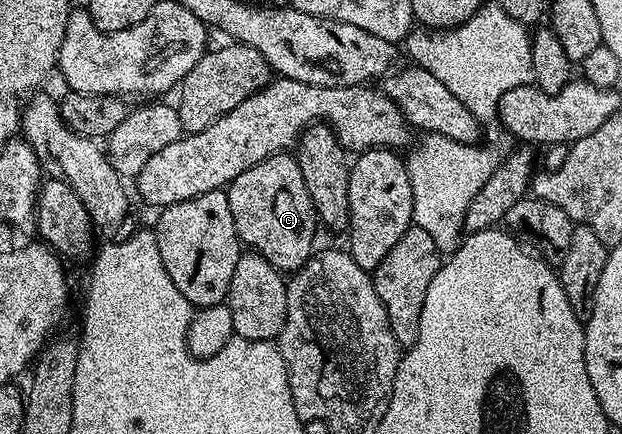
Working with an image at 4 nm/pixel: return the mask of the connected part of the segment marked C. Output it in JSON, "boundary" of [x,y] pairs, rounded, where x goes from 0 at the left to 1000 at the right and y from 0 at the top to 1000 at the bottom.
{"boundary":[[[444,355],[413,373],[413,382],[394,392],[394,401],[381,401],[362,440],[384,551],[402,578],[424,590],[457,631],[479,627],[500,597],[510,500],[473,357]]]}

